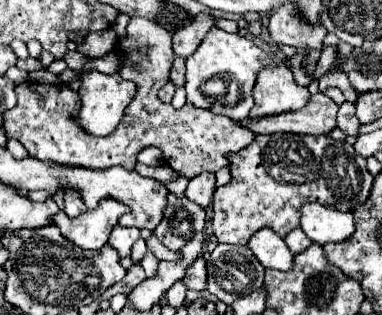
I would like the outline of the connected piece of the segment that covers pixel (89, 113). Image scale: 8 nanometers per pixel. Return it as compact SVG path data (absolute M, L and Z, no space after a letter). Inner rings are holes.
M99 71L85 73L81 77L81 87L77 91L81 97L81 109L77 115L81 129L85 129L87 133L93 133L93 135L109 135L123 119L127 105L135 97L135 91L137 91L135 83L125 81L119 73L113 73L113 75L105 75Z

